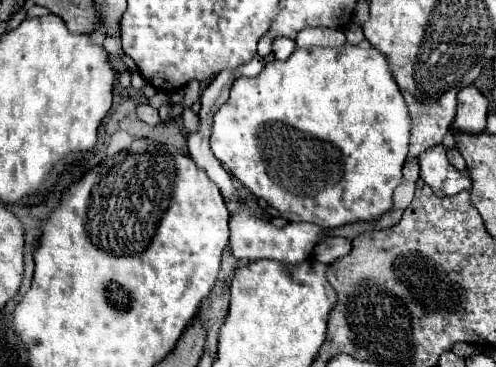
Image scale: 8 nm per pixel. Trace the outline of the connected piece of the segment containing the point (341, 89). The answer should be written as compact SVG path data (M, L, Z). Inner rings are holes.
M342 45L342 47L310 47L310 49L296 49L286 61L272 61L266 63L264 71L250 79L238 77L230 89L228 101L216 111L212 123L212 137L210 147L218 161L230 167L232 175L240 179L256 197L264 199L270 207L274 207L284 219L288 221L308 221L320 225L322 229L336 229L348 223L368 221L374 223L384 213L388 213L394 205L394 189L402 179L402 165L408 155L408 135L410 135L410 117L404 103L404 97L396 85L392 69L388 65L386 55L378 53L378 49L362 49L356 45Z

